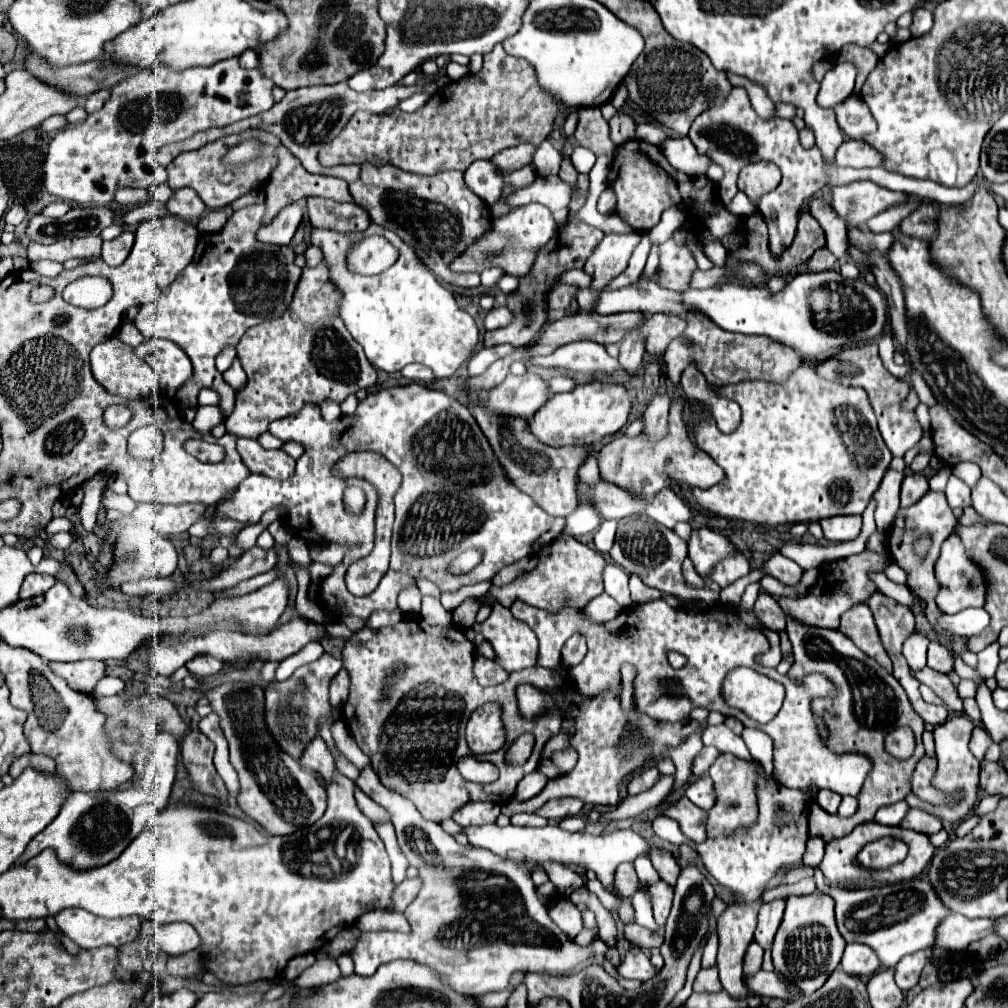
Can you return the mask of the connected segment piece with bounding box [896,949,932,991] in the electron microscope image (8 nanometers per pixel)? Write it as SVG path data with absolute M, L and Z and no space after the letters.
M924 949L924 951L916 951L912 955L906 955L898 965L896 965L896 983L902 991L912 989L918 983L918 977L924 969L924 965L930 961L932 951Z

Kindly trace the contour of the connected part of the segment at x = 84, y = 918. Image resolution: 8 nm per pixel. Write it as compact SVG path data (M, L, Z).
M62 909L56 915L56 923L64 935L68 935L76 945L84 949L94 949L100 945L122 947L134 941L140 933L142 917L118 917L104 919L86 909Z

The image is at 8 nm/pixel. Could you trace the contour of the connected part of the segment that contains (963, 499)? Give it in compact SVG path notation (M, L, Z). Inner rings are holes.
M950 475L948 487L946 487L946 497L948 497L948 505L952 509L968 507L970 505L970 487L964 481L960 481L958 477Z

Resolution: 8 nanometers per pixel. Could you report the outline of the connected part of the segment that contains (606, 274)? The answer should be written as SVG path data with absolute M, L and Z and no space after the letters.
M606 233L600 245L594 249L592 257L586 261L586 273L594 275L594 287L602 289L610 279L620 275L628 259L632 257L636 245L640 243L640 233Z

